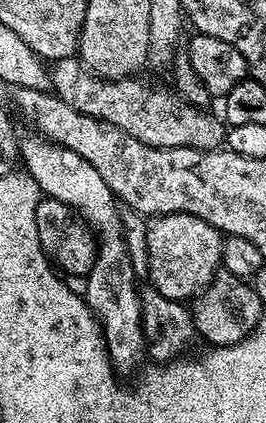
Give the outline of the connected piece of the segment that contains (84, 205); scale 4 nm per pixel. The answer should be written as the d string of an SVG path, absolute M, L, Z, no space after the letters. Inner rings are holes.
M41 135L33 136L21 138L20 161L26 164L23 165L25 172L29 173L31 179L38 184L39 190L45 196L56 199L67 205L69 209L74 210L75 214L96 234L94 262L84 278L86 306L92 310L94 317L98 320L98 326L102 328L102 339L106 342L106 354L110 357L110 364L119 374L130 372L133 374L139 368L138 352L141 354L144 349L142 308L138 299L139 288L136 284L134 285L136 276L132 267L132 259L128 255L126 244L122 238L122 217L114 192L108 187L108 183L104 183L104 179L100 179L96 167L92 167L92 163L88 163L88 159L76 155L76 151L68 151L63 145L56 145L52 141L47 141Z

